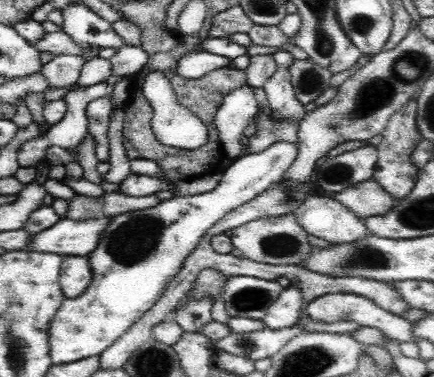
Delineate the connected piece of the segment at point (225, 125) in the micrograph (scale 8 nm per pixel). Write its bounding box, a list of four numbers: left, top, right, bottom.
[214,84,258,159]

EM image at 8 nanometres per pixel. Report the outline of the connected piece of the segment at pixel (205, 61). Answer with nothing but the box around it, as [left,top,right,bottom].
[176,51,232,80]

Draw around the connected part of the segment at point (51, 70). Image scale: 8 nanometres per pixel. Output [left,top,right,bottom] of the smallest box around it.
[41,55,85,88]

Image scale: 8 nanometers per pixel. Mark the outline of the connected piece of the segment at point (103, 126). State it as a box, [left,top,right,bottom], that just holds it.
[86,95,112,162]

